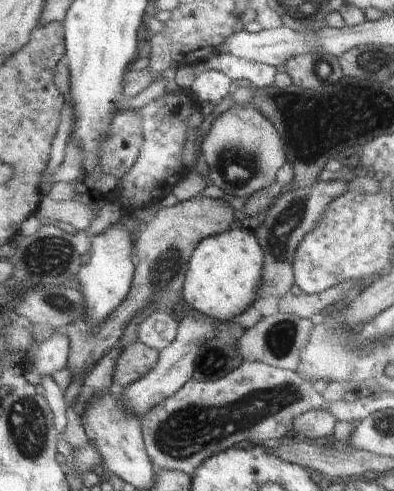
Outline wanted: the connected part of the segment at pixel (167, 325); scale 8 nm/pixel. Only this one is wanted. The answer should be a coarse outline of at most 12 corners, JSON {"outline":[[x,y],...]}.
{"outline":[[160,309],[138,323],[138,343],[160,352],[179,323]]}

